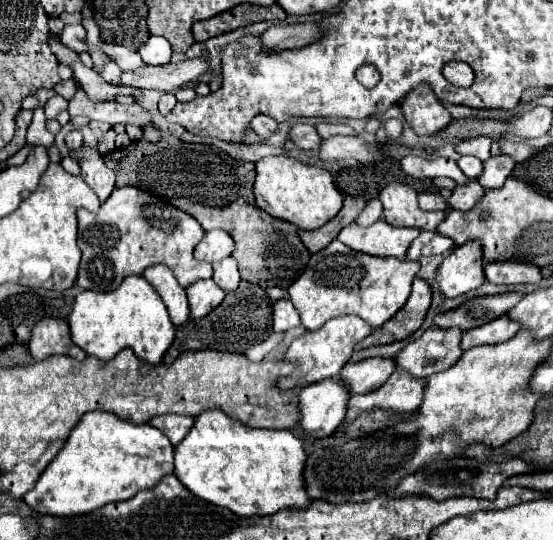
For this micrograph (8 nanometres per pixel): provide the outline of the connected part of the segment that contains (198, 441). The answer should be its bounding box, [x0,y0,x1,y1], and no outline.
[176,409,312,517]

